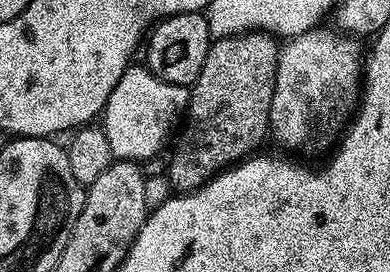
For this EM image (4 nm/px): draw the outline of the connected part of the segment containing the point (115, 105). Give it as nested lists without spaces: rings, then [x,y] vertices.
[[[142,64],[128,65],[101,114],[101,128],[109,139],[112,158],[142,163],[156,156],[163,140],[172,136],[177,122],[184,116],[189,98],[191,90],[188,86],[165,83]]]

